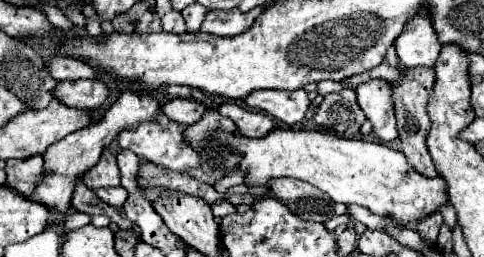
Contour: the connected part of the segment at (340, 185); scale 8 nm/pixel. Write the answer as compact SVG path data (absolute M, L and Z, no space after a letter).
M272 130L268 136L256 140L240 134L214 132L214 144L232 146L242 154L236 170L244 170L246 182L252 186L268 184L270 178L292 176L310 182L334 202L360 204L374 214L390 216L402 226L416 224L450 204L446 184L440 176L426 178L418 174L402 152L384 144L356 138L346 140L318 130Z

